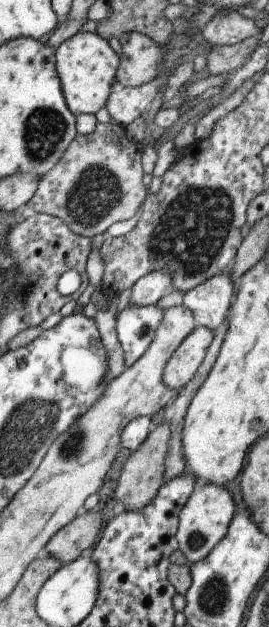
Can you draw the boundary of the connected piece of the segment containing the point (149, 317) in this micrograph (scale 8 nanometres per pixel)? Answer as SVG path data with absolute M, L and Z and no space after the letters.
M155 304L127 305L116 316L115 332L127 367L136 362L152 343L163 313L164 310Z

